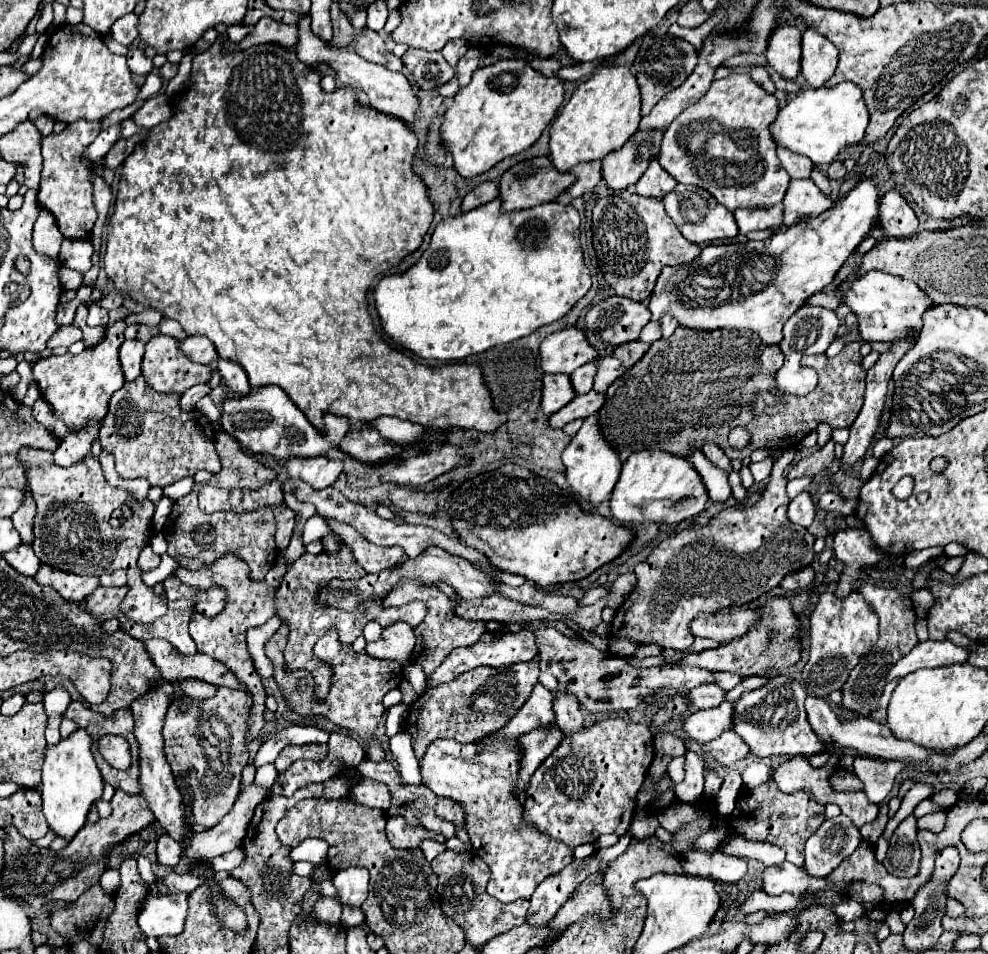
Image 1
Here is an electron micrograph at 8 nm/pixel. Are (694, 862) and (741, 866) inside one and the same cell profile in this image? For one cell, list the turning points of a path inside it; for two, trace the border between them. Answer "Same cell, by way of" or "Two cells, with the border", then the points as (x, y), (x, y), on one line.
Same cell, by way of (718, 870)

